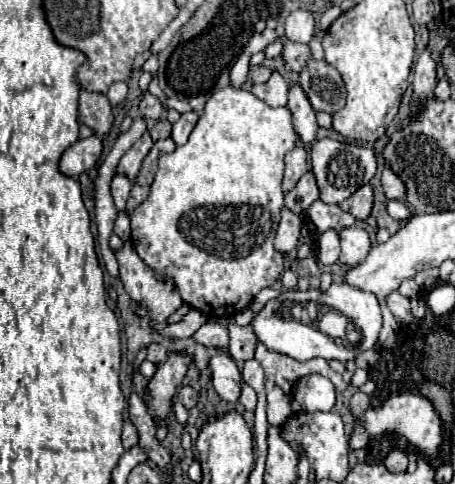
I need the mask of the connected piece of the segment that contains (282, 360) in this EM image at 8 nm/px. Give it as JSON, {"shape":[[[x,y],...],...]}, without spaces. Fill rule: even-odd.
{"shape":[[[258,343],[258,347],[256,347],[256,359],[258,359],[258,363],[264,367],[264,373],[266,373],[268,423],[270,423],[270,425],[274,425],[274,427],[282,425],[282,423],[284,423],[284,421],[292,415],[292,407],[290,407],[290,393],[292,393],[292,385],[294,385],[300,377],[310,375],[310,373],[320,373],[320,375],[326,375],[328,379],[332,379],[332,383],[334,383],[334,387],[336,387],[336,391],[338,391],[338,393],[342,393],[342,391],[348,387],[348,383],[342,379],[342,375],[334,373],[334,371],[330,369],[328,361],[324,361],[324,359],[310,359],[310,361],[300,363],[300,361],[296,361],[296,359],[288,357],[288,355],[268,351],[262,343]]]}

